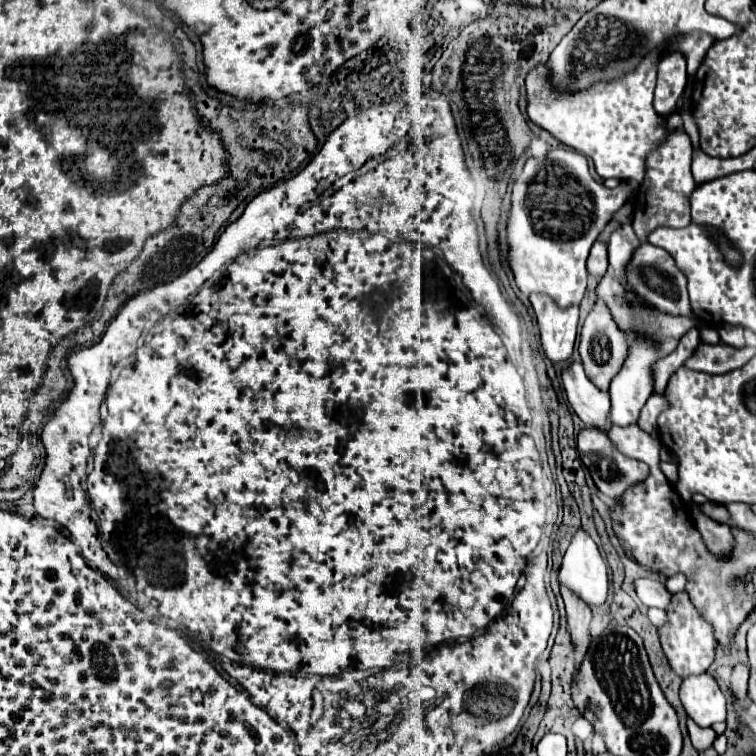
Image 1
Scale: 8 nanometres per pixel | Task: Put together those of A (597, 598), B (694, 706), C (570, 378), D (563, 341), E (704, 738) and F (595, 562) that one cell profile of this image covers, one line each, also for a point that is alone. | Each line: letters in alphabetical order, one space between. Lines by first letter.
A F
B
C
D
E

